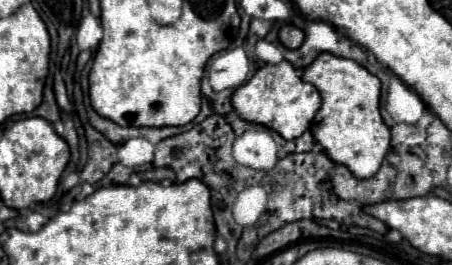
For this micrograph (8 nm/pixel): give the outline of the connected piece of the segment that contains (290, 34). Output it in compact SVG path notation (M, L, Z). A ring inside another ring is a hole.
M287 23L287 25L283 25L283 27L279 29L279 41L281 41L287 49L297 49L297 47L301 47L303 37L305 37L303 31L301 31L299 27L291 25L291 23Z

